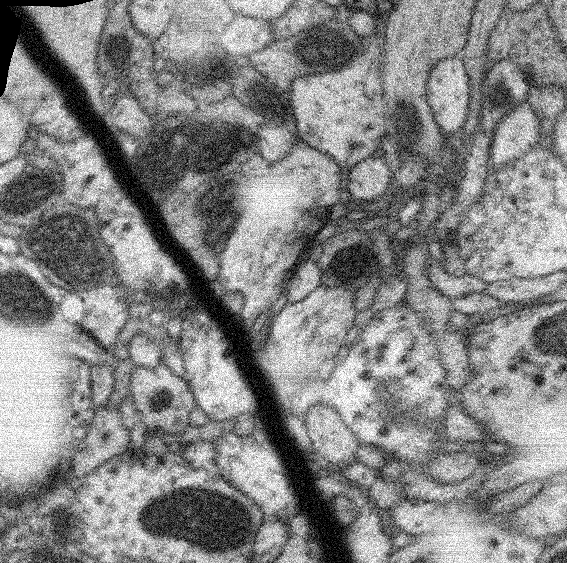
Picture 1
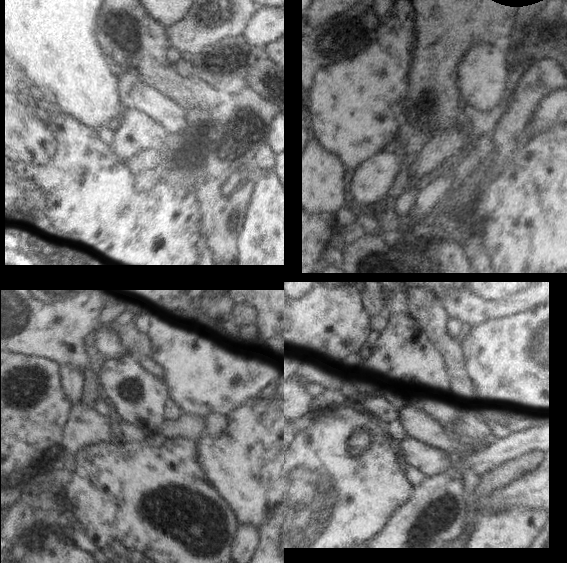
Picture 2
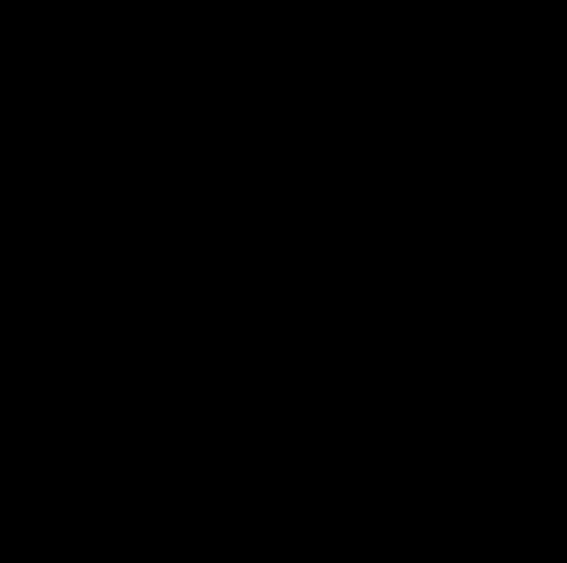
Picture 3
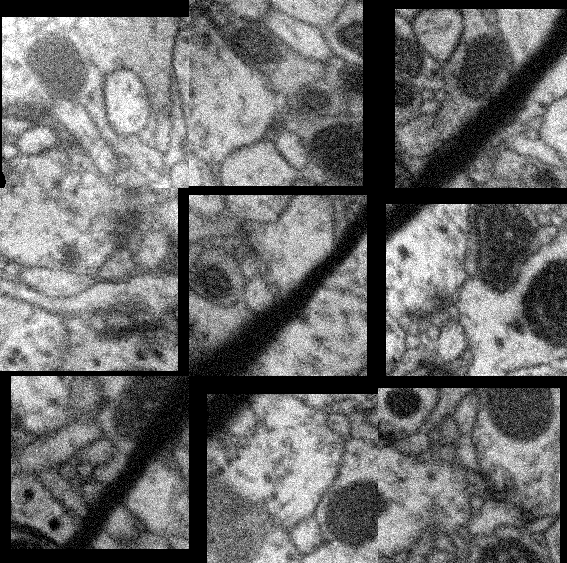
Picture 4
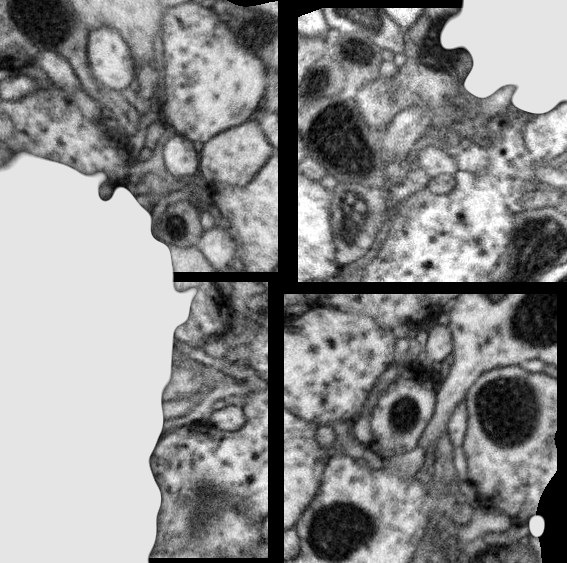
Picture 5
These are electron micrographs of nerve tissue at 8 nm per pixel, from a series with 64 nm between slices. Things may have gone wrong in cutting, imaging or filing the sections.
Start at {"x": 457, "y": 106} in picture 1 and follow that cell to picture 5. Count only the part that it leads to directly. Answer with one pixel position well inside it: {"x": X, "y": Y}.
{"x": 113, "y": 64}

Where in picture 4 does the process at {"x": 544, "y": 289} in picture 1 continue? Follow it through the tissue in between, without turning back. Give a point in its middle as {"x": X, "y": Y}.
{"x": 56, "y": 284}

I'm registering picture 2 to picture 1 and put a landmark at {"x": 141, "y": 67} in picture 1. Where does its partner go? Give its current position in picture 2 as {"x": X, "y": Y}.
{"x": 156, "y": 51}

